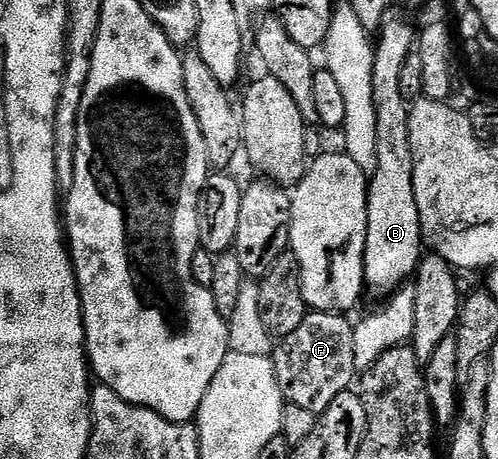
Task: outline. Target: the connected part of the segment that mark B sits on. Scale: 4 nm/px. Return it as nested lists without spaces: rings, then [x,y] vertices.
[[[385,20],[378,30],[379,39],[374,48],[374,115],[378,115],[378,167],[370,174],[368,183],[368,230],[366,231],[366,251],[364,252],[364,284],[367,292],[391,295],[405,284],[404,281],[415,274],[421,260],[422,238],[420,236],[420,212],[414,199],[414,179],[412,178],[412,152],[410,151],[410,131],[408,130],[408,110],[410,103],[402,95],[399,83],[402,63],[414,51],[414,29],[404,21]]]

